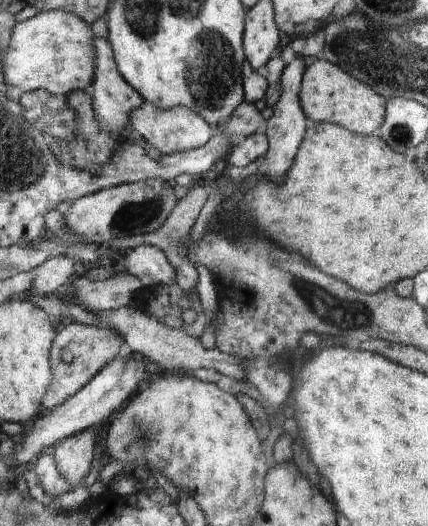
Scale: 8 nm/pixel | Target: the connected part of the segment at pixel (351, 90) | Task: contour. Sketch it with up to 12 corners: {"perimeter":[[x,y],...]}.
{"perimeter":[[324,58],[305,68],[310,123],[372,134],[384,97]]}

